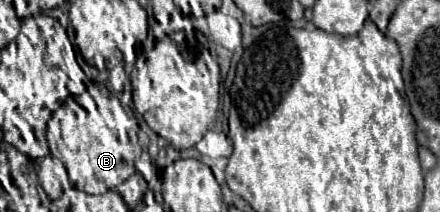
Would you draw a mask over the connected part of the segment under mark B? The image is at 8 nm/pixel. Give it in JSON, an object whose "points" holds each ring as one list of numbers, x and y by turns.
{"points":[[96,82,90,83,87,91,80,96,69,96,67,102,53,112,53,118,47,122,47,142,51,156,63,162,75,188,87,194,105,194,135,174,133,142,139,146,139,158,142,148,138,138,138,122,130,115,116,96]]}

